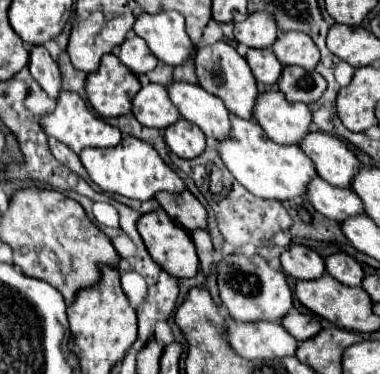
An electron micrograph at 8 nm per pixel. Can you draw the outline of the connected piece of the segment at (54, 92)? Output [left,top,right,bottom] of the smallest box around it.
[28,47,62,99]

